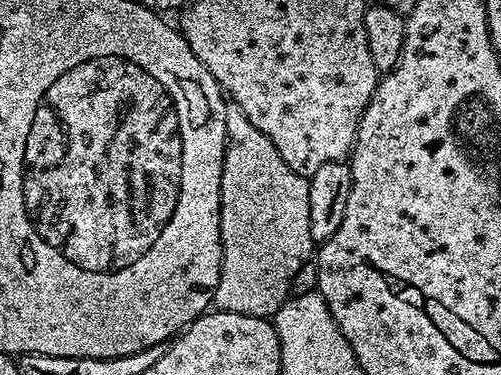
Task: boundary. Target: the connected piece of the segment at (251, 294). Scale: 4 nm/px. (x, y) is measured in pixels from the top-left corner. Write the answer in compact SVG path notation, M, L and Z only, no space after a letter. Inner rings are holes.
M234 145L222 155L218 231L221 265L212 301L221 312L239 318L269 318L287 300L286 284L298 269L298 213L294 201L274 182L266 165L250 149Z

